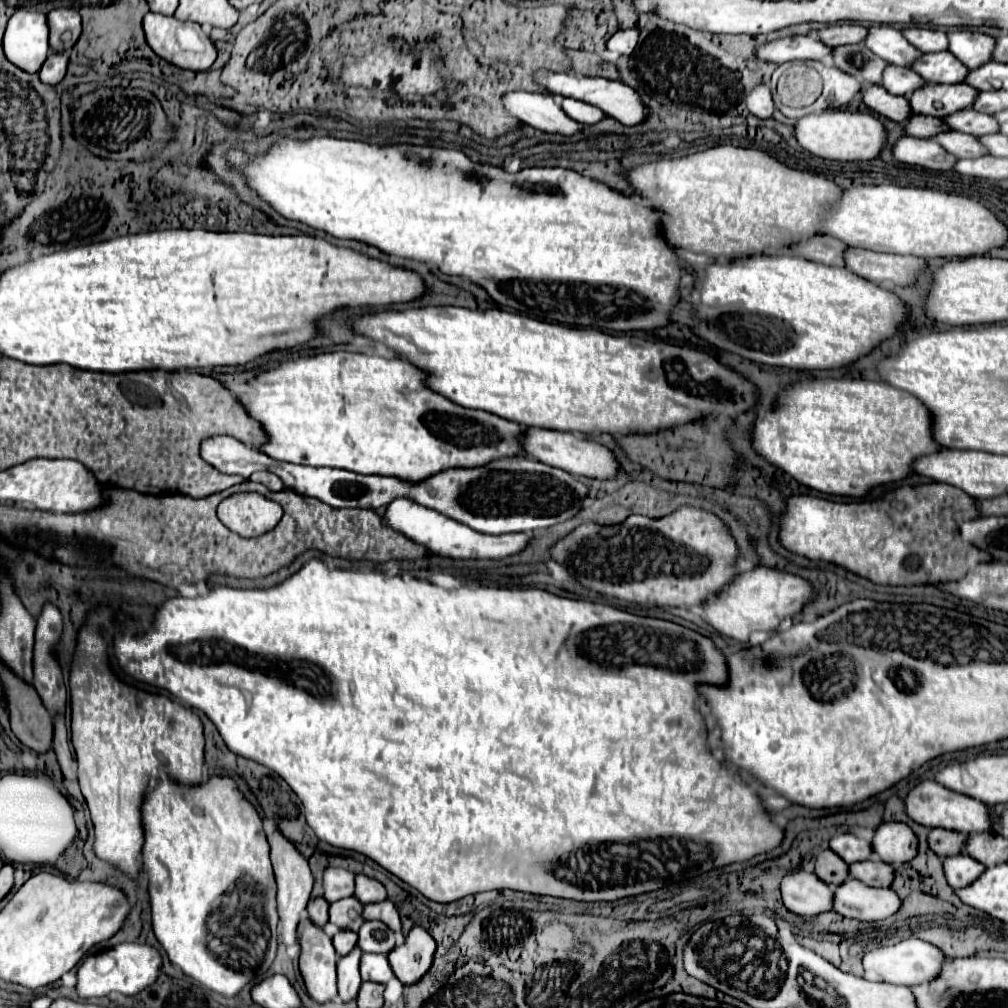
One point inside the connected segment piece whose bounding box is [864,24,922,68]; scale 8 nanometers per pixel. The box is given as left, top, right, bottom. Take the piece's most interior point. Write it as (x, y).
(889, 43)

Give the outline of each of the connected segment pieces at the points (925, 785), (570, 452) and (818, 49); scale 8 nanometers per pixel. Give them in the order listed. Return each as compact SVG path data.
M922 782L918 784L906 798L906 812L912 820L916 820L922 826L928 828L946 828L954 832L964 834L978 834L978 832L990 832L992 830L992 818L990 818L990 806L974 800L966 794L946 790L938 782Z
M526 428L526 436L522 438L524 450L528 456L550 464L554 468L562 468L574 476L584 476L584 478L596 478L596 480L610 480L618 474L620 464L616 460L616 454L602 446L600 442L586 440L580 434L572 432L558 432L558 430L542 430L542 428Z
M788 36L782 40L768 42L756 50L758 58L770 60L770 62L790 62L790 60L820 60L830 62L832 58L830 46L822 44L818 38L812 36Z

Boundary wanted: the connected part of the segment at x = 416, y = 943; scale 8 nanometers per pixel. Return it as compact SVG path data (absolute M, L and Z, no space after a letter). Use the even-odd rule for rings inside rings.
M416 926L414 930L410 930L406 944L394 948L388 954L388 962L392 966L394 976L404 984L416 984L432 966L432 956L436 952L436 942L434 938L422 930L420 926Z

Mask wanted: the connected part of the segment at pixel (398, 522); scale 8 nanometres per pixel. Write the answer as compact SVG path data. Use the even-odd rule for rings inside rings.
M396 498L386 514L384 514L384 522L396 530L400 530L402 534L406 534L408 538L412 538L418 544L428 546L432 552L440 554L440 556L450 556L450 558L474 558L474 560L502 560L506 556L514 556L526 550L526 546L530 544L532 536L528 534L482 534L482 532L474 532L472 528L460 524L460 522L452 522L450 518L438 514L436 510L430 510L410 498Z

